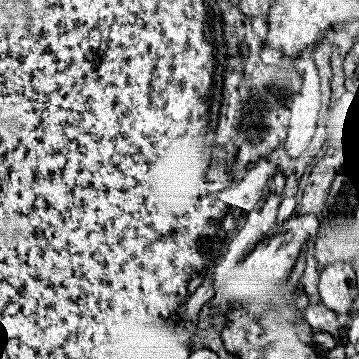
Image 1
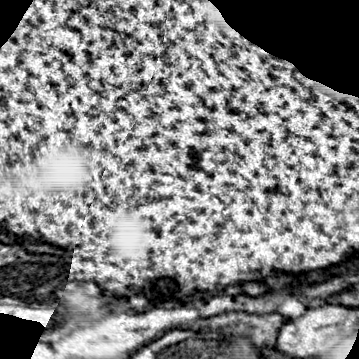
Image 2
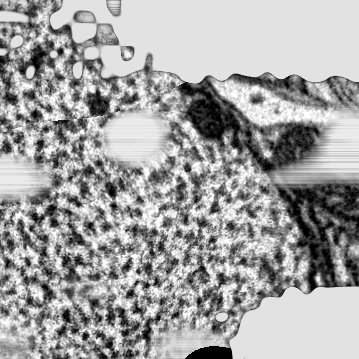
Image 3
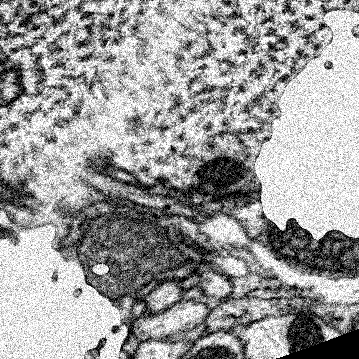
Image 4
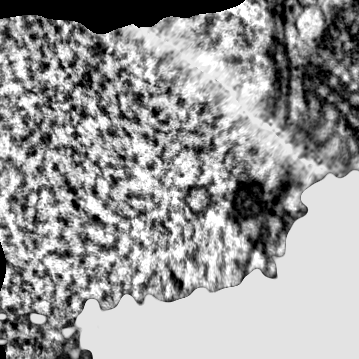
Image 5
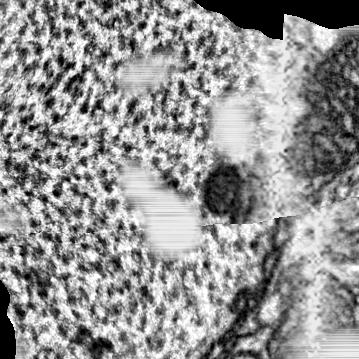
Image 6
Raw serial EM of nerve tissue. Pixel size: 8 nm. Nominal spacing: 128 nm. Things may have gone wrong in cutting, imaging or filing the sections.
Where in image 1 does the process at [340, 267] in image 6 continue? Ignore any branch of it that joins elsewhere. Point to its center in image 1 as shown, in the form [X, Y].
[320, 318]

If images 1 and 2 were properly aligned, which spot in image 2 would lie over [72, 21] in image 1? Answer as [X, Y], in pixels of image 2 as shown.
[41, 65]

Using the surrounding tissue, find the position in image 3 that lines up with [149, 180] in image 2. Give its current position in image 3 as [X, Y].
[139, 199]

